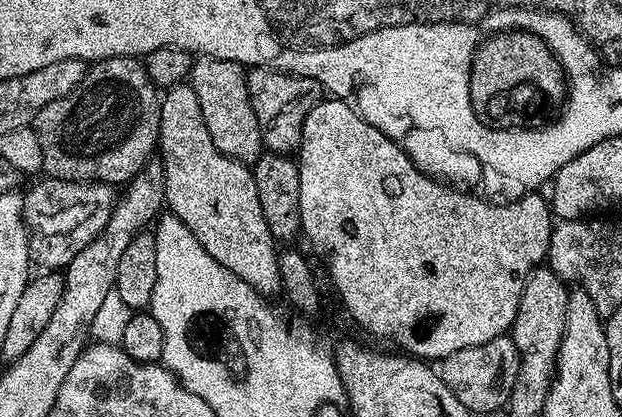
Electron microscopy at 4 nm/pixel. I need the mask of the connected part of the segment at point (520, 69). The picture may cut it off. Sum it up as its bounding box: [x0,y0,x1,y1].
[469,29,567,131]

